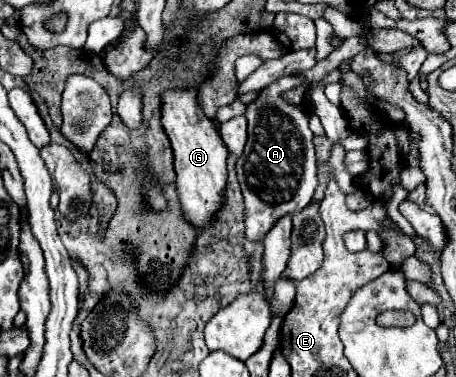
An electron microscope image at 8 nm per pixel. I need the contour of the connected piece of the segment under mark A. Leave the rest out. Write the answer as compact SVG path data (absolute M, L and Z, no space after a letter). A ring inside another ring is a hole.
M284 76L272 86L264 88L260 92L260 98L252 104L248 104L246 118L248 118L248 142L244 148L244 154L236 162L236 172L238 172L238 182L240 190L244 196L244 222L246 222L246 236L250 240L262 240L264 234L272 228L272 222L276 218L282 218L284 214L290 214L298 208L304 208L310 204L316 188L318 188L318 170L316 170L316 160L314 160L314 146L312 146L312 130L308 128L308 110L302 106L290 106L286 104L280 96L286 90L298 88L304 80L300 76Z

